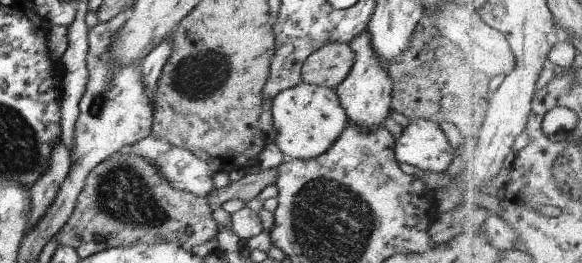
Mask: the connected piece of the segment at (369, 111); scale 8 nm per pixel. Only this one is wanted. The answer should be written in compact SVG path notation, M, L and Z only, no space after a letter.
M366 29L361 30L347 44L353 50L354 62L349 73L336 85L334 92L337 94L340 106L347 114L347 120L357 124L361 130L373 130L381 126L389 112L392 79L386 66L374 54L370 35Z

